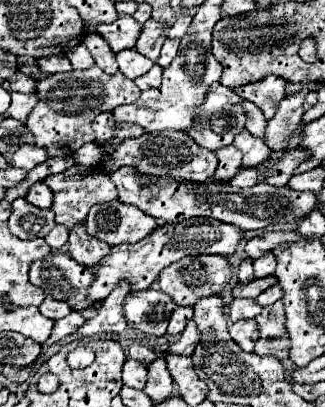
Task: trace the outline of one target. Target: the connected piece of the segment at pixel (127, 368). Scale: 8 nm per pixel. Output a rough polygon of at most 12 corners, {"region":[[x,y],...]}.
{"region":[[137,360],[123,364],[123,384],[143,390],[147,366]]}

